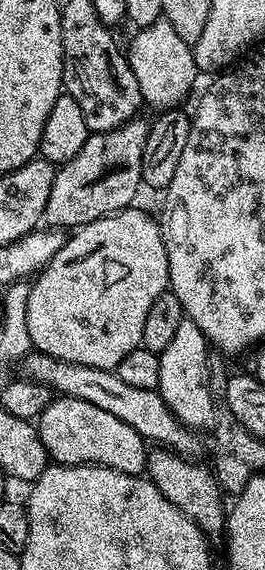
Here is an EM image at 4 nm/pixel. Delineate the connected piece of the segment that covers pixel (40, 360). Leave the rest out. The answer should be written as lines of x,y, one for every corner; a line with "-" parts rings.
36,350
30,351
29,355
20,361
19,368
25,371
22,373
28,379
47,385
54,393
74,396
83,402
91,402
91,406
99,406
99,410
107,410
107,414
115,414
119,422
127,422
127,426
135,429
142,440
166,444
170,453
193,458
201,448
200,442
193,437
196,435
177,420
157,390
139,390
135,386
127,386
127,382
123,382
123,378
119,378
116,371
72,364

